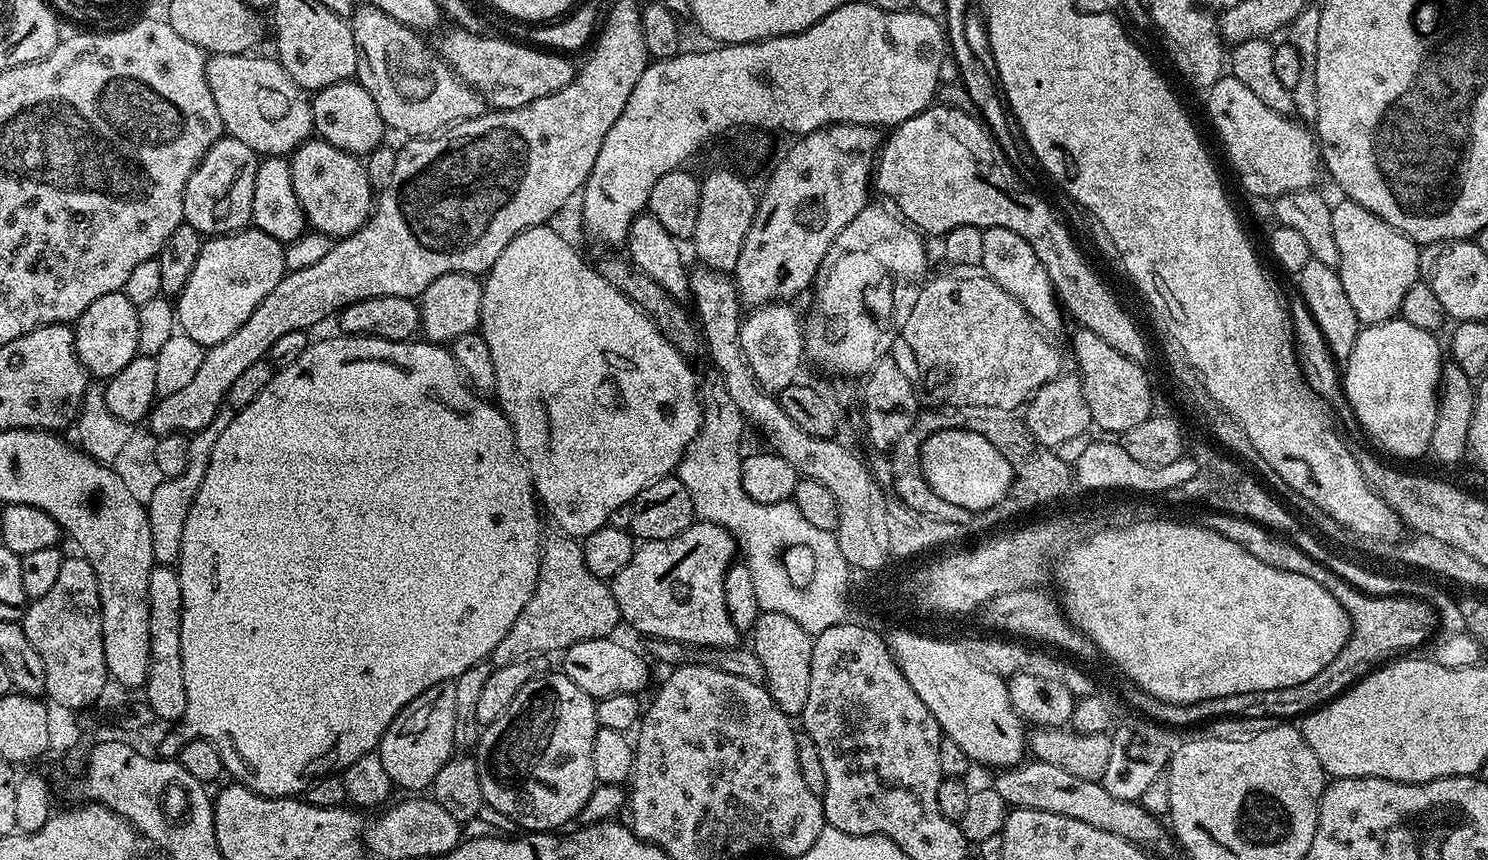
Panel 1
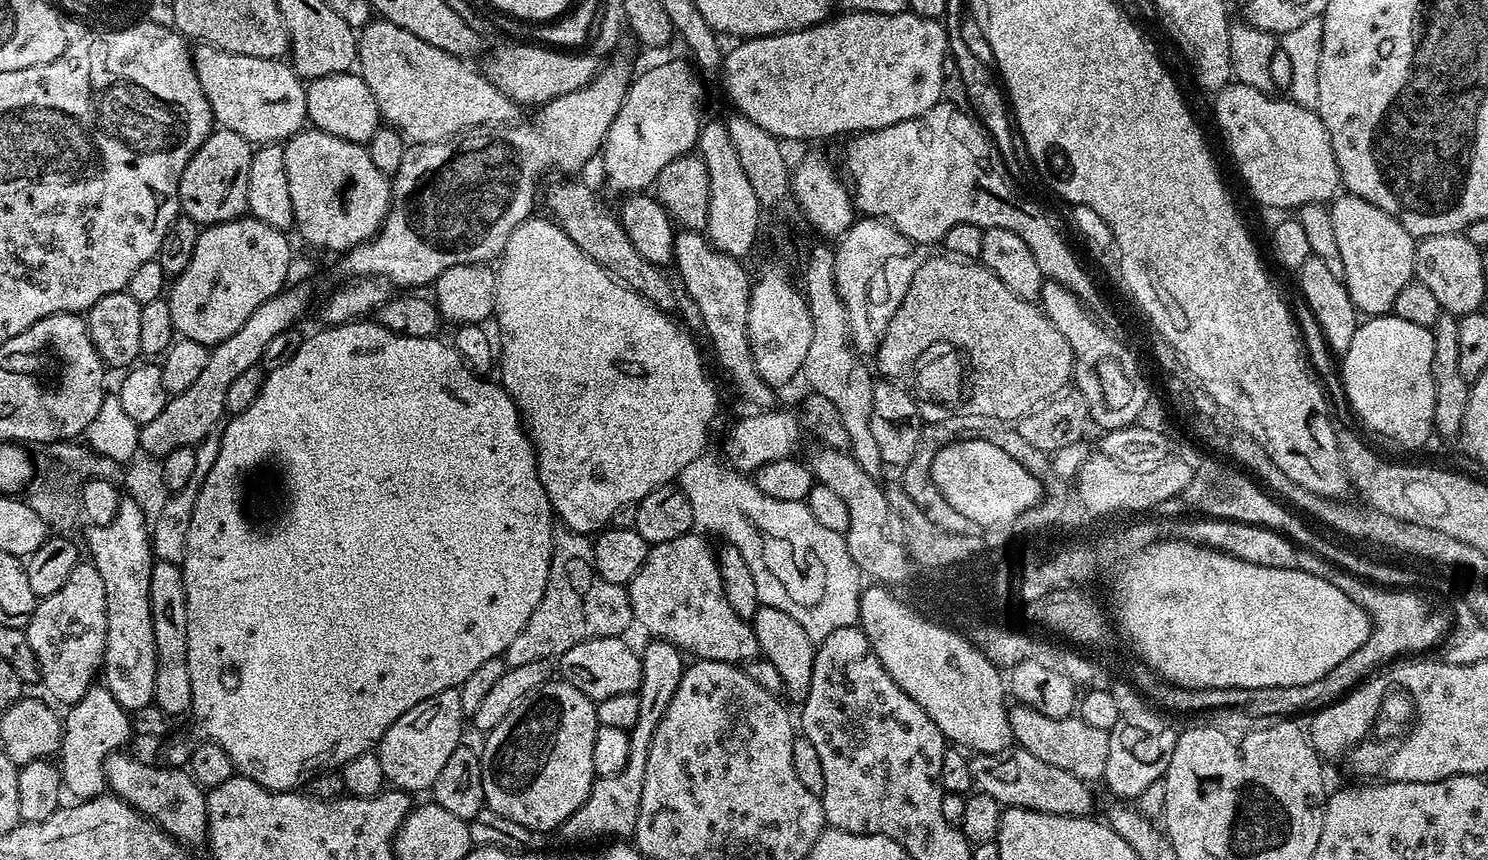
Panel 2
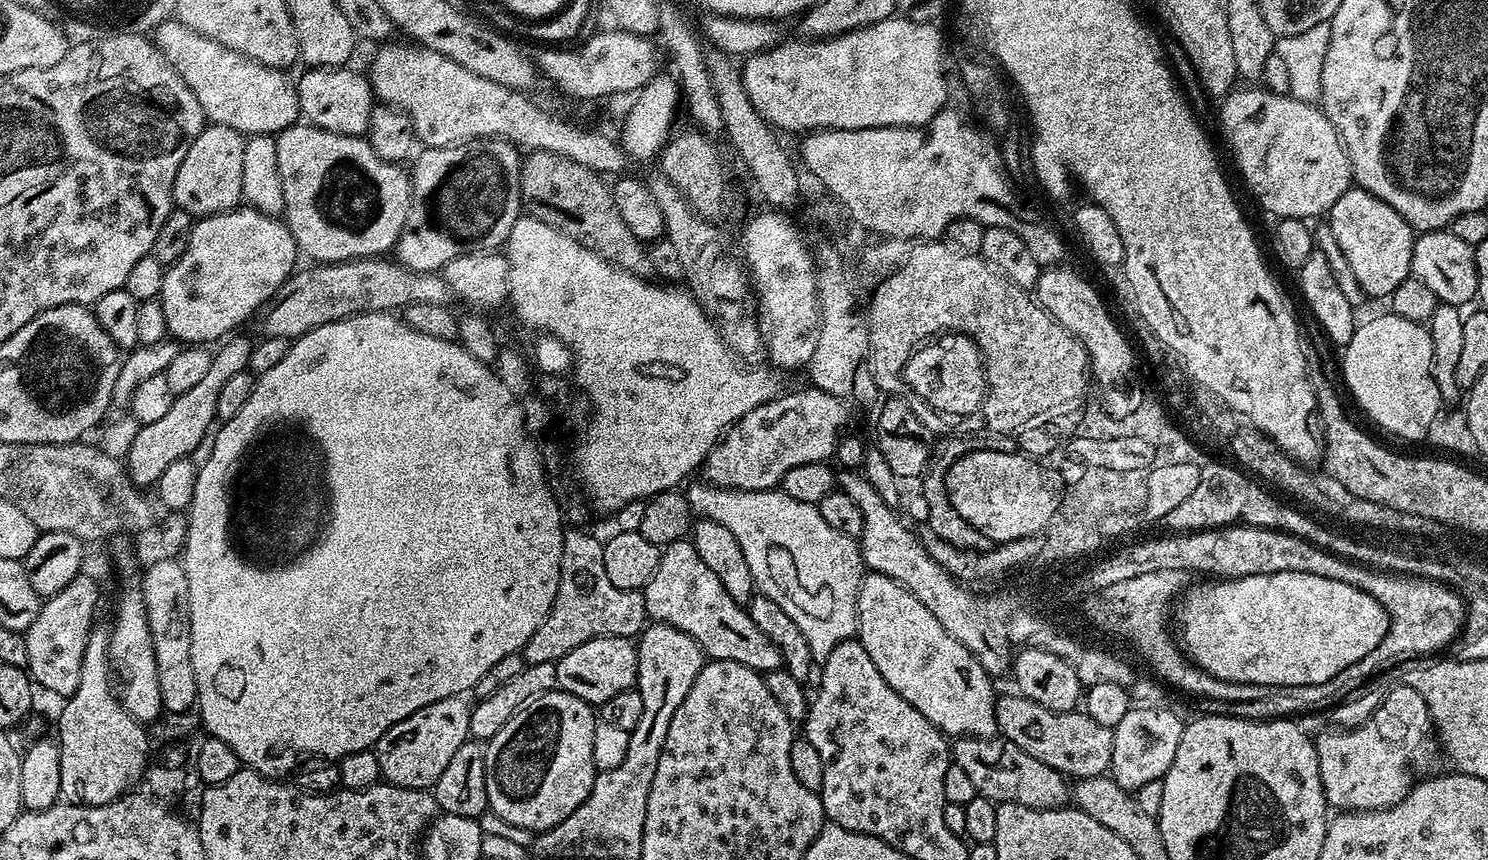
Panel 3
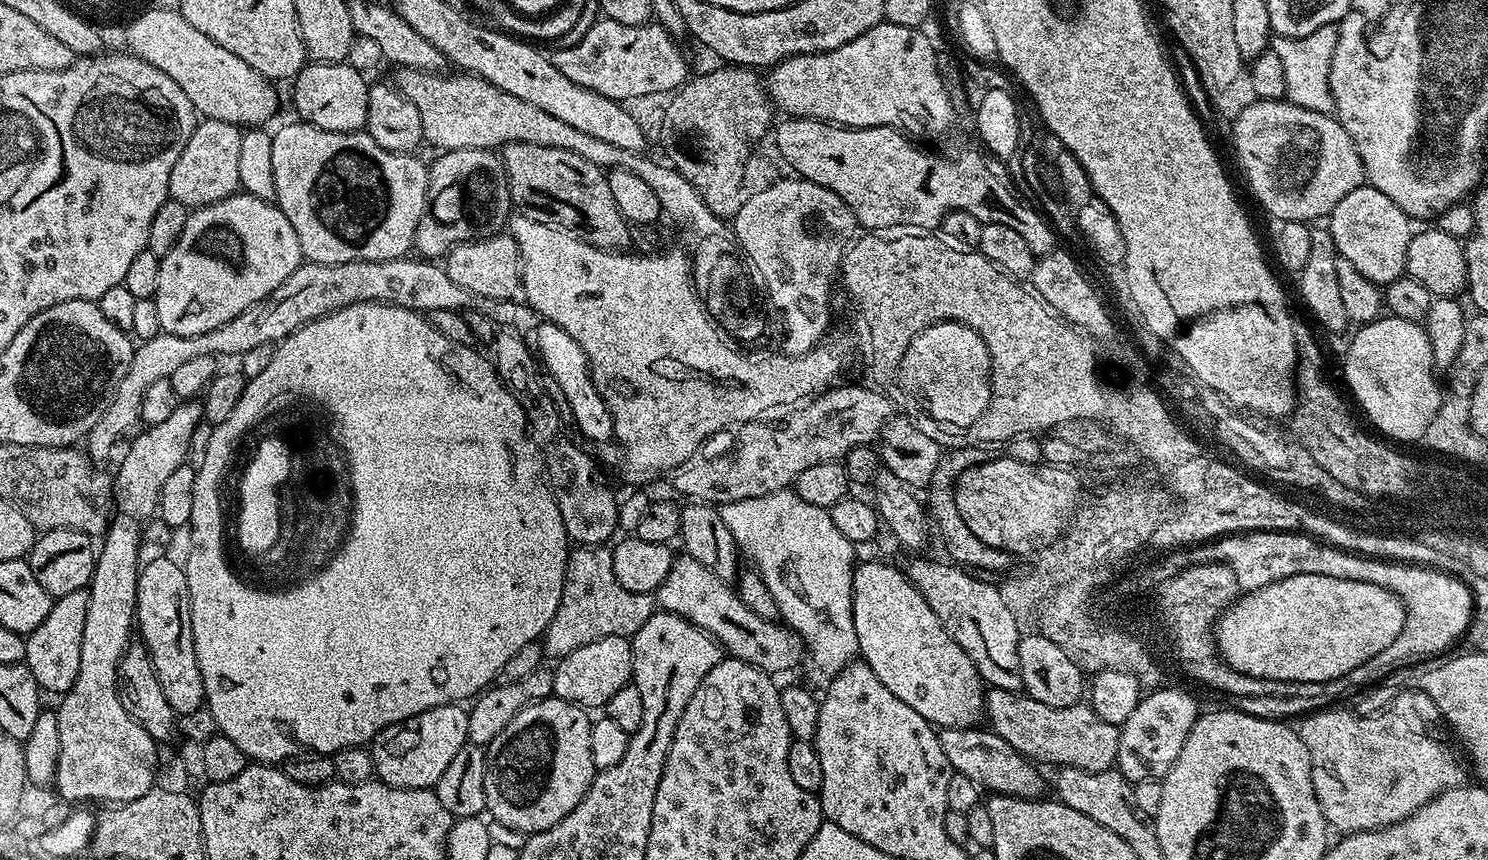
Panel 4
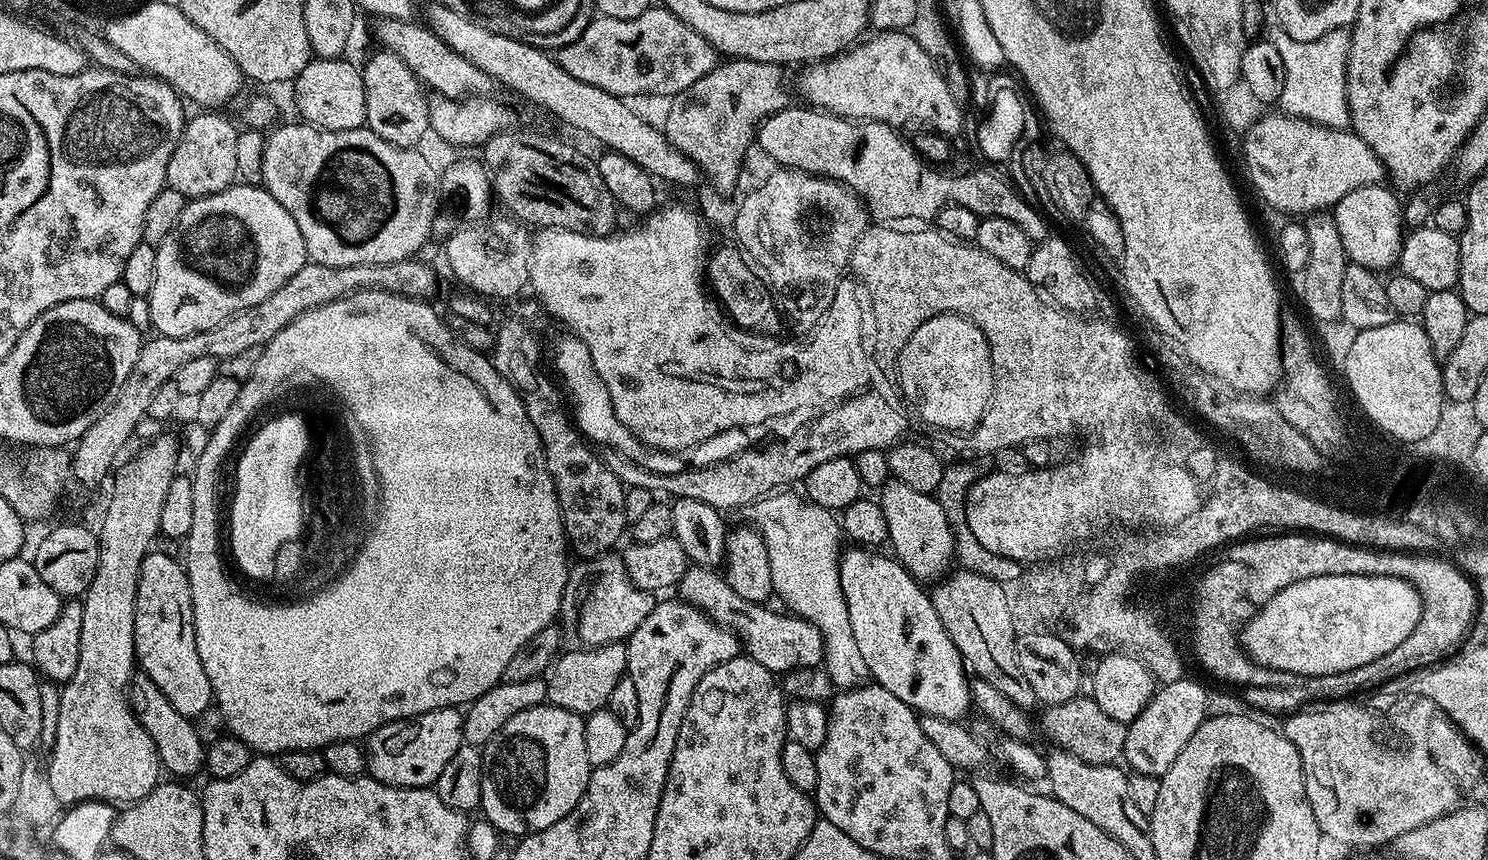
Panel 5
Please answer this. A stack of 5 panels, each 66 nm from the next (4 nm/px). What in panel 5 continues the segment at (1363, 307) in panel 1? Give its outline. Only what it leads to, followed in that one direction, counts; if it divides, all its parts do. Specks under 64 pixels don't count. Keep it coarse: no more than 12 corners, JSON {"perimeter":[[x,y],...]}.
{"perimeter":[[1378,183],[1334,209],[1349,261],[1373,270],[1399,261],[1401,197]]}

